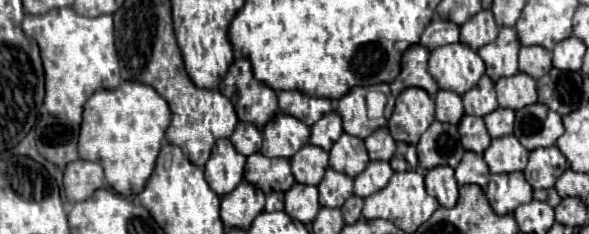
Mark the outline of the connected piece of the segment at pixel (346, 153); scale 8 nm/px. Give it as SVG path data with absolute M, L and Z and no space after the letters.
M343 134L329 150L329 166L351 178L361 174L369 164L369 156L361 138Z

